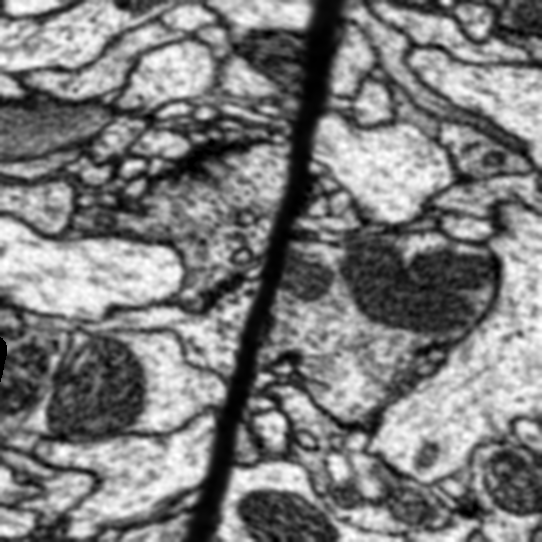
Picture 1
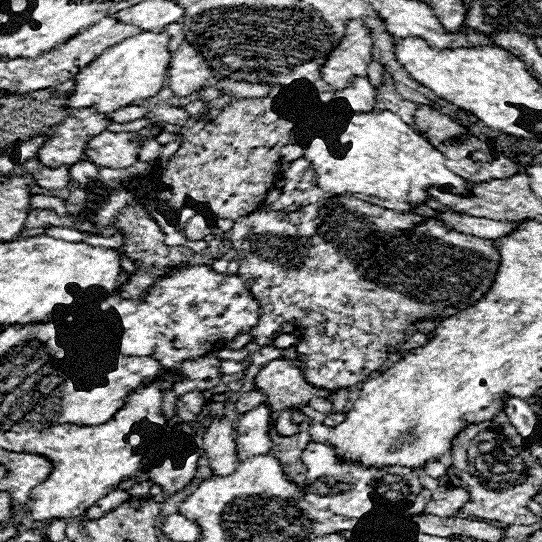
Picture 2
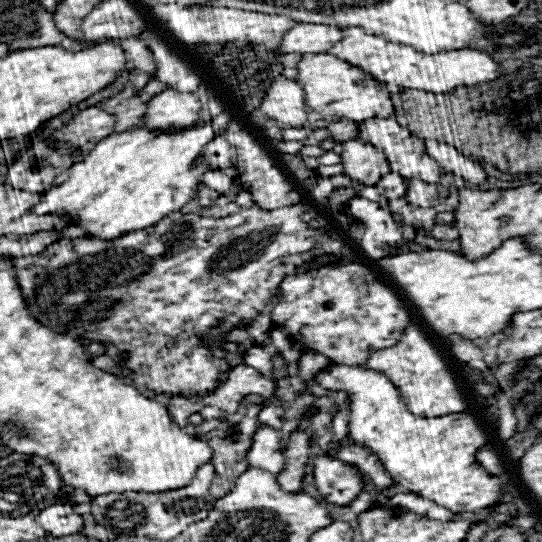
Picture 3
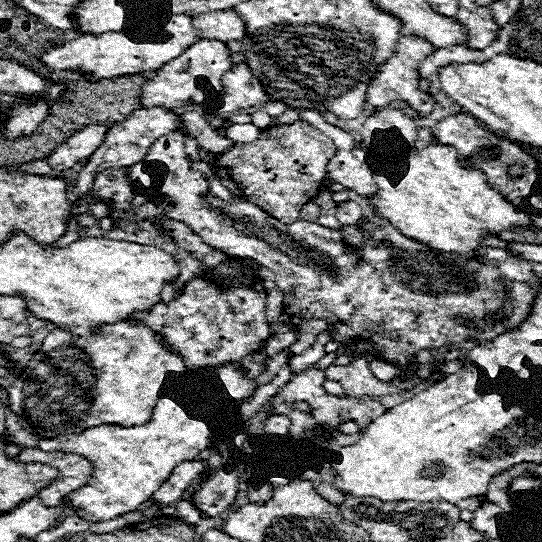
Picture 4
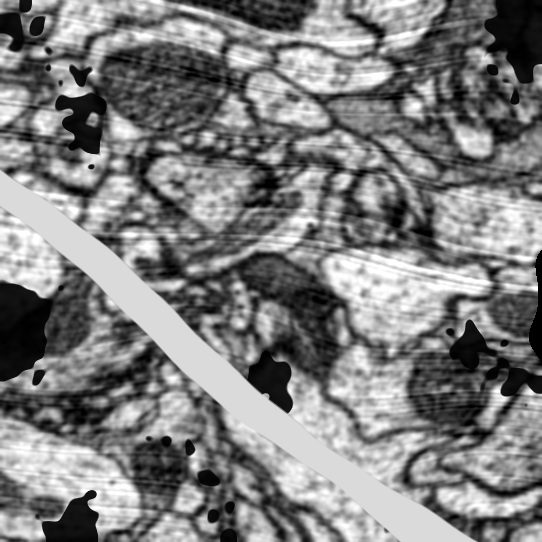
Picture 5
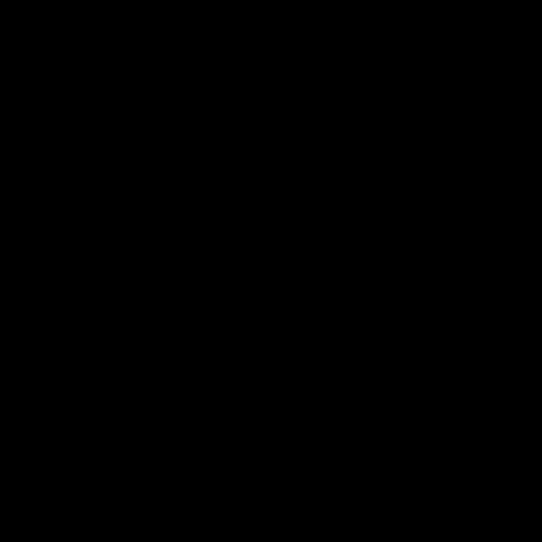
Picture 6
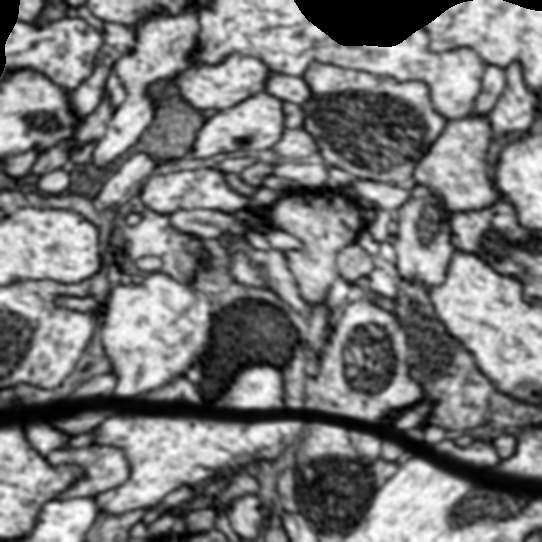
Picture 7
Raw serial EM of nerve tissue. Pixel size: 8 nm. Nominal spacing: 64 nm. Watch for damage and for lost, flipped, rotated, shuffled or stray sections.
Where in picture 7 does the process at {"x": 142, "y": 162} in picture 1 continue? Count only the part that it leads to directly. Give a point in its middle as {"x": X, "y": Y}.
{"x": 207, "y": 223}

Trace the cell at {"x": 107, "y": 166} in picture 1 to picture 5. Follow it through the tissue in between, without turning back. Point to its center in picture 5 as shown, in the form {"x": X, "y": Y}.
{"x": 378, "y": 188}

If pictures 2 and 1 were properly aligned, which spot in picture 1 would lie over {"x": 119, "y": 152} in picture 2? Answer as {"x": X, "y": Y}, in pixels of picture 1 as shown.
{"x": 178, "y": 146}

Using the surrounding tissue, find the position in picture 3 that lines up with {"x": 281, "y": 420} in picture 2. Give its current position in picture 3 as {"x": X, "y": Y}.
{"x": 240, "y": 433}

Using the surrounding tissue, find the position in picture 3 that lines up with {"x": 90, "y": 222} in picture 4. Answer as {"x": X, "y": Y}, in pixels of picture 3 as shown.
{"x": 433, "y": 235}

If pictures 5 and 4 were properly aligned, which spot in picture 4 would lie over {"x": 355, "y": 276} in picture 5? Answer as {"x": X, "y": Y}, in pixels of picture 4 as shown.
{"x": 152, "y": 271}

